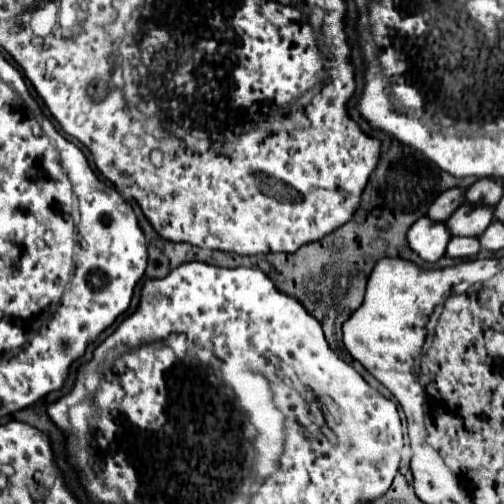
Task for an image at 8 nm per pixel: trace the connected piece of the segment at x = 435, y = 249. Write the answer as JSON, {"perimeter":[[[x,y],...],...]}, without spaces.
{"perimeter":[[[421,217],[413,223],[407,233],[407,241],[413,251],[421,255],[425,261],[437,261],[445,255],[447,241],[451,233],[447,233],[447,225],[443,221],[429,221],[429,217]]]}

